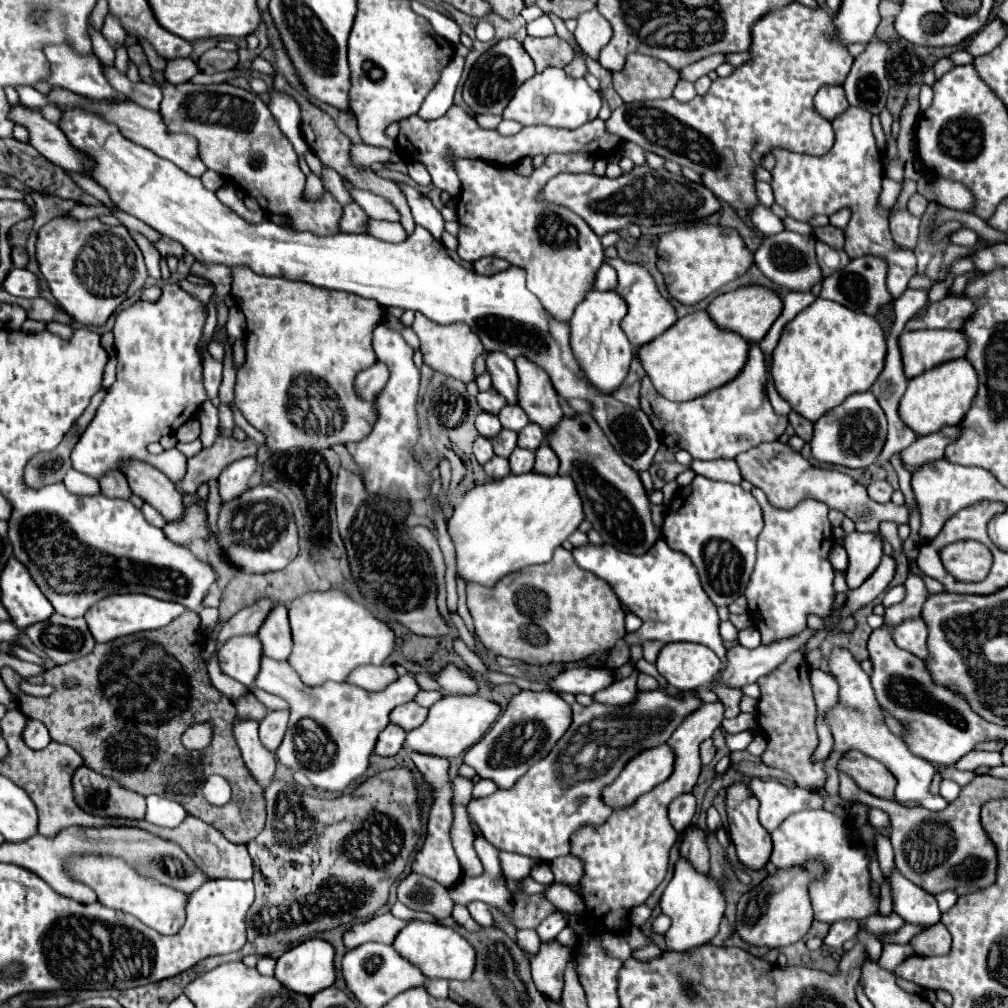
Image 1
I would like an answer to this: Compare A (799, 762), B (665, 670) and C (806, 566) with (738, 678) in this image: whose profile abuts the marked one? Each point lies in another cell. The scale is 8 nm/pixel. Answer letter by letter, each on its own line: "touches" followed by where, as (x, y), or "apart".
A: touches (777, 666)
B: touches (717, 673)
C: touches (784, 638)

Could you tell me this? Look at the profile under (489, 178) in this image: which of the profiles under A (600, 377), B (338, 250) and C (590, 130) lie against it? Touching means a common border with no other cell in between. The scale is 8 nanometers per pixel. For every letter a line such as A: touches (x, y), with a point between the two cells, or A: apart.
A: touches (578, 304)
B: touches (537, 297)
C: touches (476, 159)

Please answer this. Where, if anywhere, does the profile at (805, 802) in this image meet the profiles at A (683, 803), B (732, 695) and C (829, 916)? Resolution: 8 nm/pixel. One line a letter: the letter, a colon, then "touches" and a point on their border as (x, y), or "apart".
A: apart
B: apart
C: touches (795, 813)

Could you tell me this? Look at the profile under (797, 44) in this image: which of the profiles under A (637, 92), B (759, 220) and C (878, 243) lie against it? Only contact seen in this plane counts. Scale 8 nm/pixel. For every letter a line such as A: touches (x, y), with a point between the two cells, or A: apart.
A: touches (647, 100)
B: touches (753, 221)
C: touches (810, 154)

